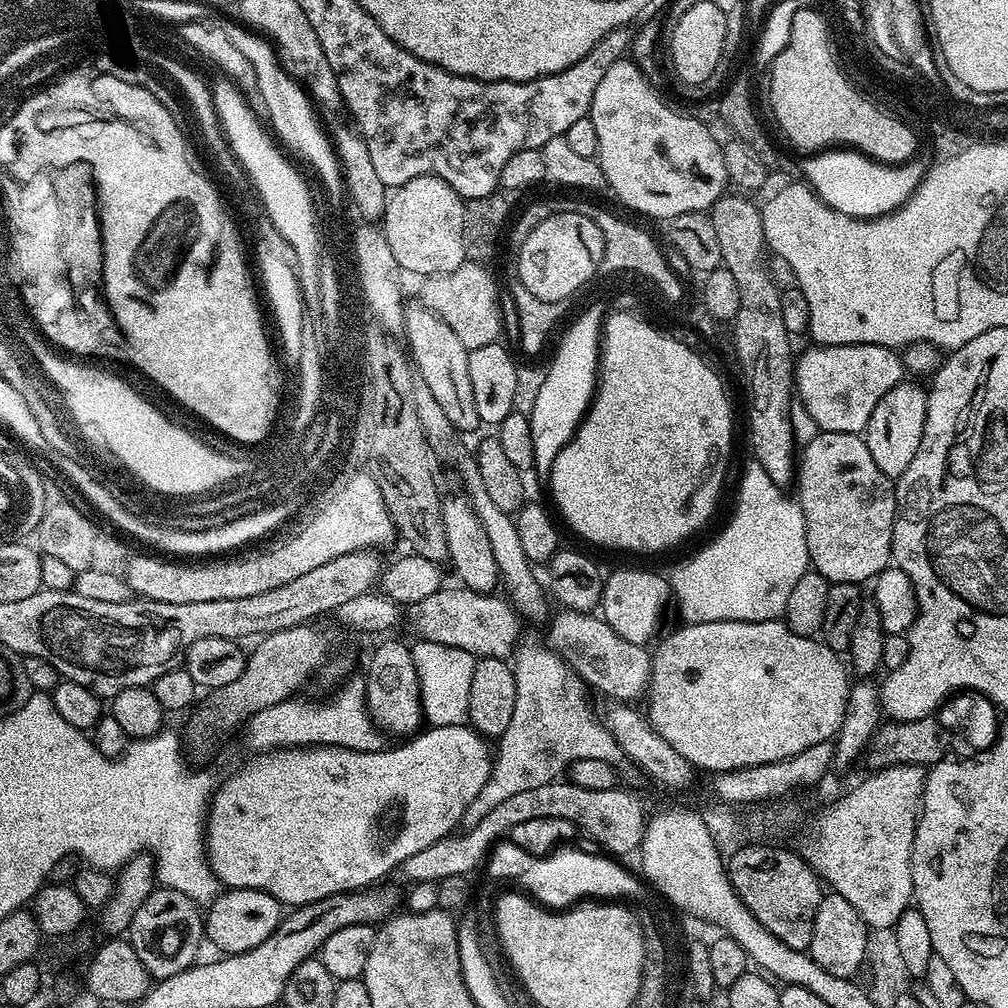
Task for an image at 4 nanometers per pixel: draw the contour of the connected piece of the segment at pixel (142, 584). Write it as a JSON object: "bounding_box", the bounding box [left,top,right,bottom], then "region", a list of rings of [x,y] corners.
{"bounding_box":[126,474,397,604],"region":[[[352,474],[336,493],[328,500],[328,505],[301,530],[297,536],[289,538],[285,544],[272,548],[269,552],[260,552],[257,556],[240,556],[228,554],[223,558],[208,558],[203,562],[180,562],[184,564],[163,564],[152,556],[136,556],[128,564],[126,579],[133,593],[145,600],[170,602],[171,604],[189,604],[190,602],[218,602],[218,598],[250,598],[254,594],[262,594],[266,590],[274,590],[274,586],[286,586],[286,582],[294,582],[301,574],[315,570],[330,562],[330,558],[342,558],[342,554],[354,554],[365,550],[380,550],[383,544],[397,539],[396,527],[392,525],[390,514],[382,502],[382,494],[378,490],[376,480],[370,474]]]}

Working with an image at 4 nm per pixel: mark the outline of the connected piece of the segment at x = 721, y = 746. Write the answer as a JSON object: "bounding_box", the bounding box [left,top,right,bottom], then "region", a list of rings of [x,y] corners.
{"bounding_box":[646,618,849,774],"region":[[[780,618],[775,620],[715,620],[701,624],[685,623],[683,627],[677,632],[670,633],[664,641],[661,639],[655,645],[655,647],[657,646],[656,652],[654,648],[651,653],[652,674],[648,678],[646,689],[646,701],[648,700],[646,715],[654,731],[662,738],[666,738],[666,742],[678,754],[682,754],[682,758],[693,769],[705,768],[706,771],[712,772],[711,774],[719,774],[733,772],[739,768],[788,760],[791,756],[802,754],[802,750],[806,750],[810,746],[818,746],[818,742],[831,741],[839,733],[844,711],[848,705],[849,673],[846,671],[845,661],[837,652],[827,648],[823,639],[798,634]]]}

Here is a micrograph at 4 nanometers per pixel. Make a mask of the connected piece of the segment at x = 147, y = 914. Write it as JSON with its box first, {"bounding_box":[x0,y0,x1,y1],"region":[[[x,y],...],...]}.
{"bounding_box":[126,886,206,982],"region":[[[157,886],[146,902],[138,906],[138,914],[134,914],[130,922],[126,939],[132,945],[134,954],[138,954],[138,962],[146,966],[149,977],[159,982],[174,978],[174,974],[182,974],[182,970],[197,963],[200,943],[206,940],[204,922],[205,917],[196,901],[173,888]]]}

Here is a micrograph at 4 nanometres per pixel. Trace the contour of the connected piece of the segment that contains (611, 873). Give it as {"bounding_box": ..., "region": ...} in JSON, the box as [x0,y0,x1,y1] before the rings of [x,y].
{"bounding_box":[524,846,635,910],"region":[[[572,846],[561,847],[549,854],[548,864],[532,864],[532,868],[528,868],[528,876],[524,876],[524,880],[528,880],[528,884],[532,884],[528,892],[541,905],[552,910],[564,910],[575,905],[579,901],[576,900],[579,896],[620,898],[616,896],[624,896],[627,892],[635,890],[635,878],[626,869],[619,868],[616,865],[619,863],[615,859],[604,854],[595,856],[592,852],[583,852],[580,848],[568,847]]]}

